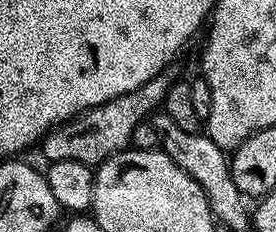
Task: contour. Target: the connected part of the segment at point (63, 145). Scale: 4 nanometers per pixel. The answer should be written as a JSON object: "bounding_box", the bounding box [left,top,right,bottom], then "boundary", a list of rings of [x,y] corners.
{"bounding_box":[39,72,174,168],"boundary":[[[169,72],[159,73],[147,80],[147,84],[135,88],[135,92],[115,96],[115,100],[107,100],[95,108],[83,110],[70,122],[53,127],[39,143],[39,150],[45,153],[44,161],[51,163],[59,160],[79,160],[96,168],[121,150],[130,149],[135,128],[139,128],[139,124],[146,121],[164,103],[174,81],[174,75],[169,75]]]}

